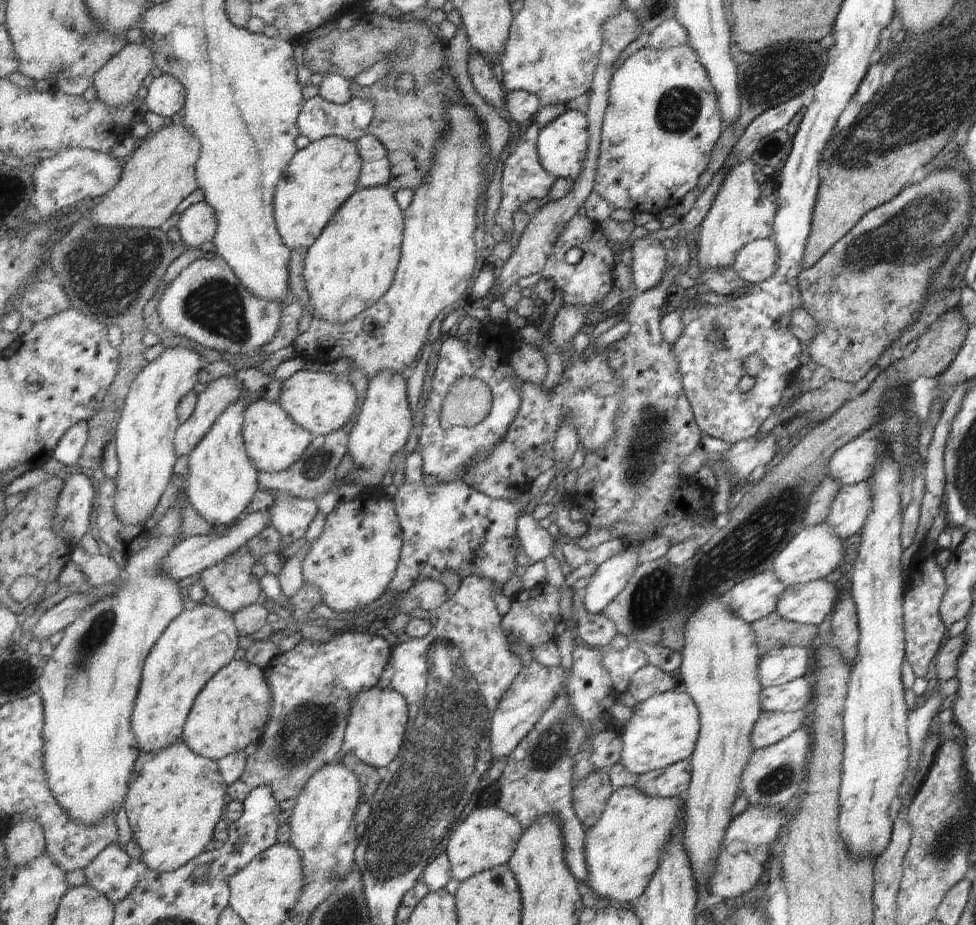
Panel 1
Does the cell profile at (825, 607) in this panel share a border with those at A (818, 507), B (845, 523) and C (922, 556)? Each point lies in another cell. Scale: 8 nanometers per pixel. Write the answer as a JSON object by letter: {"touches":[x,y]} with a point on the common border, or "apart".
{"A":"apart","B":"apart","C":"apart"}

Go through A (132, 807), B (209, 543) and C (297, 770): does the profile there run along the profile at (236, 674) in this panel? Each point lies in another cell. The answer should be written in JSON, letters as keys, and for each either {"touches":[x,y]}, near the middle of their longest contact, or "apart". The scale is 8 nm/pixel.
{"A":{"touches":[198,752]},"B":"apart","C":{"touches":[271,702]}}

